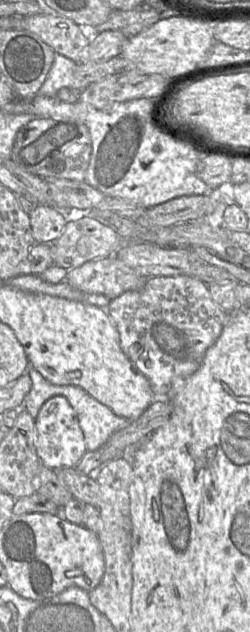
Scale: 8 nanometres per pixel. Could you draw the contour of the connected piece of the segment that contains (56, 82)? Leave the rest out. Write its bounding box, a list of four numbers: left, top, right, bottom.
[38,53,88,97]

